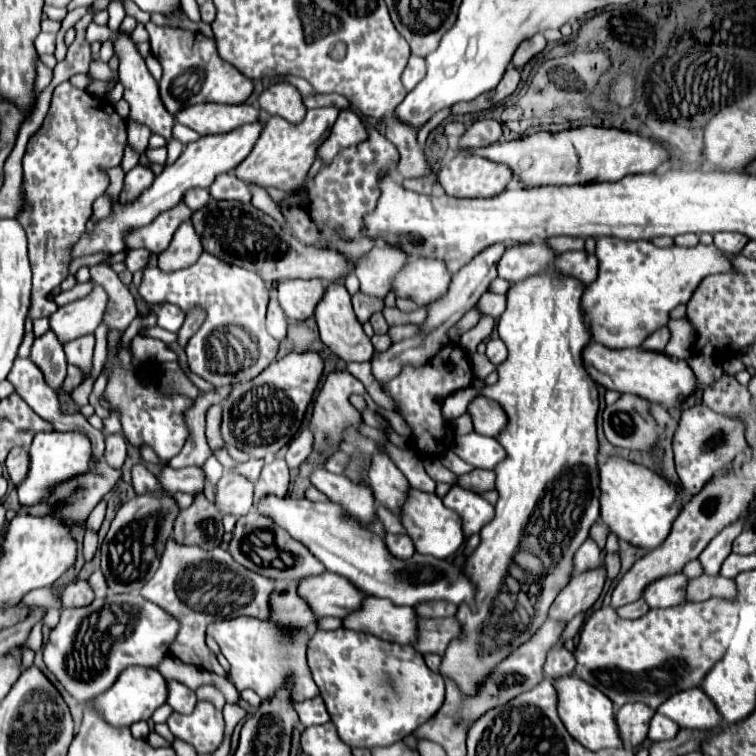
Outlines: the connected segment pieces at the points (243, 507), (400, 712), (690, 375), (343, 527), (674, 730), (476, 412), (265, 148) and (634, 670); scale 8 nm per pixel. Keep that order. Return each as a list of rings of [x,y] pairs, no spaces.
[[[224,473],[220,483],[216,485],[214,505],[220,509],[222,515],[230,513],[242,517],[252,509],[252,489],[254,485],[244,477]]]
[[[318,629],[308,641],[308,667],[320,689],[320,697],[328,705],[338,737],[350,747],[372,749],[402,741],[406,735],[434,717],[444,703],[444,677],[426,667],[422,653],[410,645],[394,645],[362,631]]]
[[[592,341],[586,351],[584,351],[584,365],[590,371],[590,377],[594,381],[602,383],[606,389],[618,391],[618,393],[628,393],[628,395],[638,395],[650,403],[658,403],[666,409],[678,407],[678,403],[686,397],[690,397],[698,381],[694,377],[694,371],[684,359],[668,357],[664,353],[654,353],[654,351],[644,351],[640,347],[634,349],[608,349],[596,341]]]
[[[266,495],[256,503],[256,511],[270,517],[276,525],[286,529],[290,537],[306,545],[306,549],[330,571],[346,577],[358,589],[372,597],[390,599],[394,605],[416,607],[426,601],[448,601],[454,605],[476,605],[476,585],[466,575],[464,567],[454,565],[450,559],[436,559],[414,553],[410,559],[402,561],[390,555],[384,541],[378,535],[362,529],[358,523],[342,517],[342,509],[334,501],[312,503],[308,499],[294,499]]]
[[[656,713],[656,715],[652,717],[652,721],[650,721],[648,739],[654,741],[654,743],[656,743],[656,741],[668,741],[668,739],[674,739],[674,737],[678,735],[678,731],[680,731],[680,727],[678,727],[672,719]]]
[[[476,397],[470,405],[468,411],[472,415],[474,421],[474,431],[480,435],[488,435],[488,437],[498,437],[500,431],[506,427],[508,417],[504,413],[504,409],[486,397]]]
[[[322,107],[308,109],[302,123],[290,123],[282,117],[270,117],[262,129],[262,137],[258,137],[252,153],[236,167],[236,177],[246,183],[256,183],[260,187],[278,187],[282,191],[294,189],[300,185],[302,177],[306,177],[318,147],[326,141],[328,129],[334,125],[340,109],[338,107]]]
[[[736,595],[734,599],[714,597],[702,603],[682,603],[668,609],[650,609],[644,617],[634,621],[620,619],[614,609],[602,607],[588,617],[588,621],[580,631],[580,643],[574,651],[576,657],[574,675],[600,689],[606,697],[610,697],[616,709],[634,701],[642,701],[652,709],[656,709],[674,693],[700,687],[708,671],[724,657],[728,641],[732,639],[732,633],[736,631],[738,625],[740,607],[742,607],[740,595]]]

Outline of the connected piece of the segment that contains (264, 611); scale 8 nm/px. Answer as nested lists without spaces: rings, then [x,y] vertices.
[[[168,537],[166,549],[160,557],[160,567],[156,575],[140,589],[140,595],[158,607],[166,609],[178,623],[178,635],[170,643],[170,653],[184,663],[214,671],[216,675],[226,675],[214,653],[208,649],[204,635],[206,627],[214,621],[250,615],[258,619],[268,619],[268,597],[274,591],[274,581],[250,571],[232,559],[232,555],[218,547],[218,555],[198,547],[198,545],[178,545],[174,537]]]

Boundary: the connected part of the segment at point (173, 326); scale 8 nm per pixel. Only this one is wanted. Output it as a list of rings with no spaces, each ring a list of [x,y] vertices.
[[[156,303],[156,305],[152,305],[150,311],[156,315],[158,327],[174,331],[174,333],[180,329],[180,325],[184,321],[184,311],[170,303]]]

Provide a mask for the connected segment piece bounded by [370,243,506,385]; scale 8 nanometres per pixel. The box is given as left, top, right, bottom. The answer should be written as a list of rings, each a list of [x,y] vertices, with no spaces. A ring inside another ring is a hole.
[[[498,243],[498,245],[490,245],[486,247],[482,253],[478,253],[478,257],[474,257],[466,267],[462,267],[454,277],[452,277],[452,283],[450,283],[450,289],[448,293],[440,299],[440,301],[434,301],[434,305],[428,305],[428,319],[422,323],[422,333],[414,339],[406,339],[406,341],[400,341],[400,343],[394,343],[388,351],[382,351],[382,353],[374,353],[372,355],[372,373],[374,377],[380,381],[380,385],[388,383],[392,377],[396,377],[400,373],[400,369],[404,365],[422,365],[426,363],[442,345],[448,343],[448,329],[466,313],[470,311],[476,301],[480,299],[482,293],[486,293],[490,281],[496,279],[496,265],[504,253],[506,245],[504,243]]]

